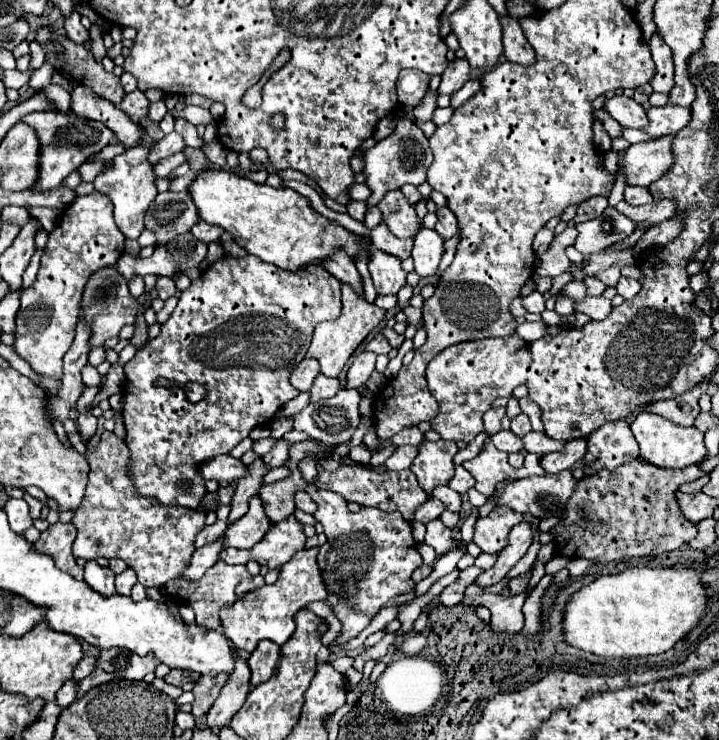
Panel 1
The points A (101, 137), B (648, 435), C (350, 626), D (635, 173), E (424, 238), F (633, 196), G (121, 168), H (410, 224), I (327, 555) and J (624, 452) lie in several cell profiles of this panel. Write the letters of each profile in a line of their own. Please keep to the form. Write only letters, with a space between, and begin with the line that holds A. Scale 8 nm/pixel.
A
B
C I
D
E
F
G
H
J

